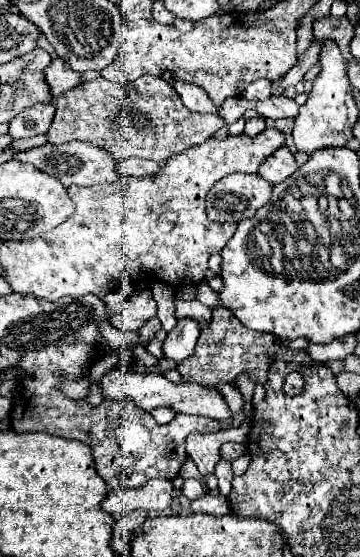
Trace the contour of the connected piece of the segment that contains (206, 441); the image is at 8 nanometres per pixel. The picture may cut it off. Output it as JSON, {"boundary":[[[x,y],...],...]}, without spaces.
{"boundary":[[[245,420],[238,428],[221,429],[217,433],[191,433],[187,437],[187,455],[195,461],[201,475],[209,475],[221,459],[219,447],[228,441],[247,442],[251,427],[252,422]]]}

